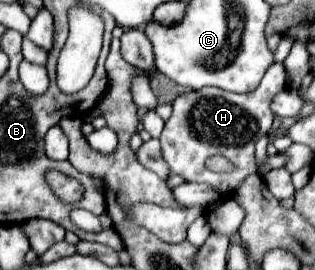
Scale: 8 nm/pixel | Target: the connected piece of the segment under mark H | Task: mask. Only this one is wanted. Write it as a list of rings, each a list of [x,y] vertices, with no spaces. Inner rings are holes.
[[[273,63],[259,87],[251,93],[229,93],[215,87],[203,87],[201,91],[191,91],[187,95],[179,95],[173,101],[173,115],[165,121],[165,129],[159,137],[161,153],[173,173],[179,173],[183,179],[191,179],[197,183],[209,183],[223,199],[233,195],[237,187],[251,175],[257,173],[255,165],[255,143],[269,133],[273,125],[273,113],[269,109],[271,97],[285,89],[285,67],[283,63]],[[221,153],[233,161],[235,169],[231,173],[213,173],[205,169],[205,159]]]

